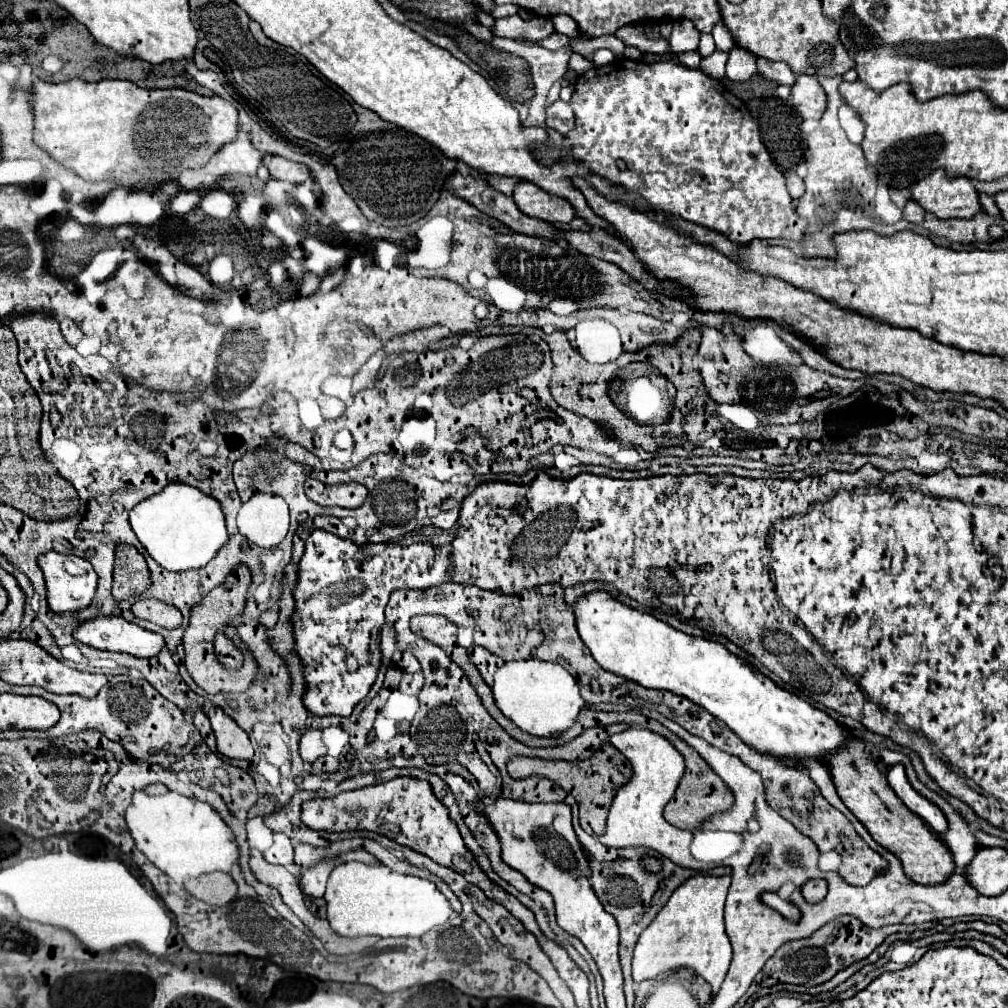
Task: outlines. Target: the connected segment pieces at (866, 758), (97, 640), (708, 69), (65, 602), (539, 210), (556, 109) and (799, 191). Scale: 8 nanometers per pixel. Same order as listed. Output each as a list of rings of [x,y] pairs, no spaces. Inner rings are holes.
[[[854,739],[854,749],[846,749],[846,753],[838,753],[838,757],[834,757],[834,761],[830,761],[828,765],[840,799],[862,821],[862,825],[866,825],[868,833],[882,847],[890,849],[892,853],[898,853],[904,871],[910,879],[922,885],[940,885],[950,879],[956,867],[954,855],[942,843],[942,839],[936,837],[936,833],[926,825],[926,821],[910,813],[910,809],[906,809],[906,805],[898,801],[896,793],[890,789],[888,781],[884,779],[884,773],[872,761],[870,753],[864,751],[864,743],[860,739]]]
[[[100,617],[86,621],[74,631],[74,639],[94,649],[130,653],[134,657],[156,657],[164,647],[160,633],[148,631],[122,617]]]
[[[716,50],[706,58],[702,58],[700,69],[706,75],[714,79],[722,79],[725,76],[725,67],[728,60],[728,53]]]
[[[50,551],[50,553],[44,553],[42,557],[38,557],[38,563],[46,577],[48,605],[52,611],[78,611],[78,609],[86,609],[92,603],[96,587],[98,587],[98,575],[86,559]]]
[[[520,181],[512,195],[520,211],[548,223],[570,223],[576,215],[574,207],[562,197],[554,197],[530,181]]]
[[[556,101],[546,109],[546,125],[550,129],[556,129],[558,133],[566,135],[570,129],[574,129],[574,113],[572,107],[564,101]]]
[[[786,171],[784,177],[786,177],[786,185],[788,185],[790,195],[792,195],[794,199],[802,197],[802,195],[804,195],[804,181],[802,181],[794,171]]]

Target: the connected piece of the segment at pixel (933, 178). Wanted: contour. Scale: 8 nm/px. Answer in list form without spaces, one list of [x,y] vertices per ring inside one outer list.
[[[936,169],[932,175],[914,183],[910,191],[912,199],[938,219],[972,219],[982,213],[980,197],[972,181],[968,177],[946,179],[944,169]]]

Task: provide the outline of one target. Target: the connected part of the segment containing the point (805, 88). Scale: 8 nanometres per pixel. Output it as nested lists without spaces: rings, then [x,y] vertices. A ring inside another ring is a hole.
[[[798,75],[791,87],[792,106],[804,119],[820,119],[826,109],[826,95],[814,75]]]

